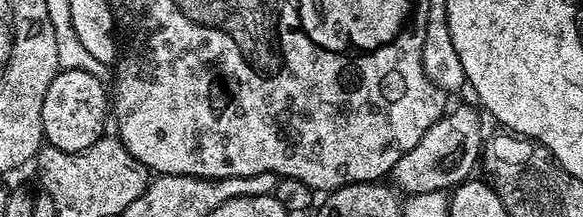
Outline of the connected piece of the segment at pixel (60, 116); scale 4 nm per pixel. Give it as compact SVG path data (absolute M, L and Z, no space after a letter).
M60 70L53 84L49 84L41 108L46 145L76 154L104 137L103 121L109 118L109 90L103 85L104 79L93 76L88 70Z

